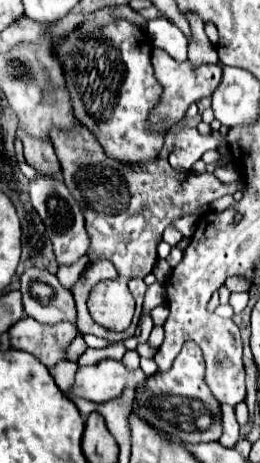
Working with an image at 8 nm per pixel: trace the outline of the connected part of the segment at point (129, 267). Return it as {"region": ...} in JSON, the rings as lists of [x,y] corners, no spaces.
{"region":[[[81,123],[71,133],[55,129],[51,141],[61,161],[63,179],[83,209],[91,241],[87,249],[89,263],[99,257],[113,261],[117,271],[126,275],[127,282],[131,277],[143,279],[151,273],[165,227],[185,213],[201,215],[211,201],[243,189],[241,181],[223,185],[213,173],[195,175],[191,171],[175,171],[165,159],[153,159],[145,165],[121,165],[105,155],[103,147],[99,147],[97,139]]]}

